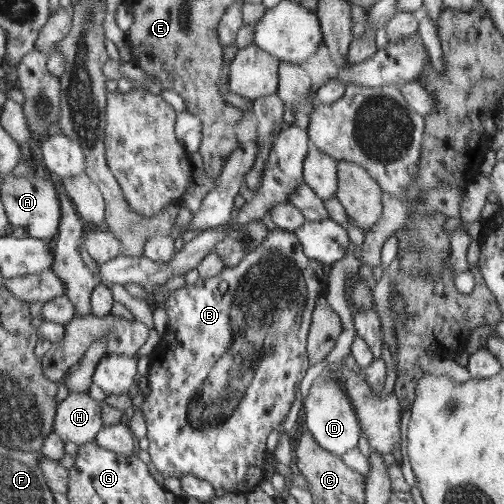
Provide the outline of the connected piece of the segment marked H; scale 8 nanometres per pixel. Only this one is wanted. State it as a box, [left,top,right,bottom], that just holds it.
[56,392,102,446]

